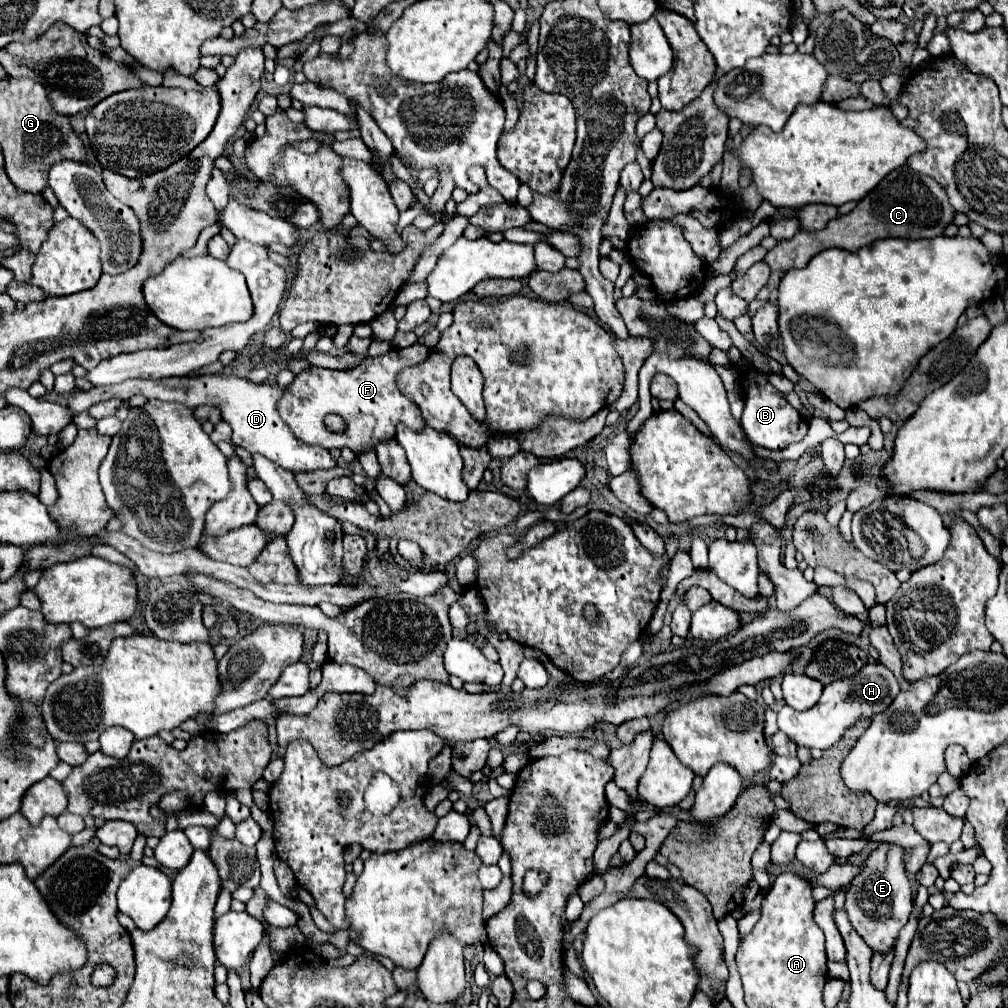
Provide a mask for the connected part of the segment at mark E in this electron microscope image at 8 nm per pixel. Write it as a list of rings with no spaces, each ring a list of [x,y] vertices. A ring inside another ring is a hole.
[[[881,842],[863,860],[861,872],[849,886],[851,890],[847,888],[845,910],[849,914],[849,920],[873,952],[887,952],[895,944],[899,930],[907,924],[913,910],[913,890],[905,868],[905,856],[907,850],[903,846]]]

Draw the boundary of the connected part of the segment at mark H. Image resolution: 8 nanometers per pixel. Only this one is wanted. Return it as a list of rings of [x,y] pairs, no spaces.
[[[871,662],[857,676],[835,680],[829,684],[829,688],[823,688],[823,696],[813,708],[805,712],[797,712],[789,706],[783,706],[777,714],[777,724],[779,730],[785,732],[797,746],[825,750],[833,746],[841,738],[843,730],[849,728],[859,716],[873,718],[875,714],[883,712],[899,694],[899,690],[901,688],[893,672],[879,662]]]

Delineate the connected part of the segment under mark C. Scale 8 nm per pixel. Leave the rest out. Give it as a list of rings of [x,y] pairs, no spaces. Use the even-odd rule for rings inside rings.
[[[905,164],[889,172],[877,184],[877,188],[857,204],[855,210],[831,220],[823,230],[799,230],[793,238],[779,240],[777,246],[767,252],[765,262],[771,266],[771,270],[785,272],[793,266],[803,268],[815,254],[825,248],[843,248],[849,252],[857,252],[861,246],[867,246],[879,238],[935,238],[945,232],[947,224],[953,224],[955,214],[957,212],[949,204],[945,190],[933,178],[915,172]]]

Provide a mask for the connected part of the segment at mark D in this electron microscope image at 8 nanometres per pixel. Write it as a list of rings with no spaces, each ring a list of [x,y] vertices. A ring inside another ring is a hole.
[[[209,374],[209,376],[199,376],[199,378],[189,378],[189,376],[181,376],[181,378],[161,378],[161,380],[125,380],[121,384],[113,384],[113,386],[97,386],[91,388],[87,392],[77,392],[69,398],[67,408],[71,410],[71,414],[79,414],[85,412],[87,408],[91,408],[97,402],[105,402],[111,398],[119,398],[119,400],[129,400],[133,394],[143,394],[145,398],[157,398],[157,400],[169,400],[169,402],[179,402],[185,404],[187,408],[197,408],[201,404],[215,404],[221,408],[223,412],[223,420],[231,424],[233,428],[233,444],[241,446],[245,450],[249,450],[251,454],[259,452],[265,458],[273,460],[275,464],[291,470],[291,472],[309,472],[309,470],[317,470],[317,468],[335,468],[337,460],[329,454],[329,450],[321,448],[321,446],[313,446],[313,444],[305,444],[303,440],[297,440],[291,432],[291,428],[281,420],[279,412],[277,412],[277,404],[283,396],[285,388],[277,386],[277,384],[251,384],[245,378],[237,378],[233,374],[229,376],[217,376],[217,374]]]

